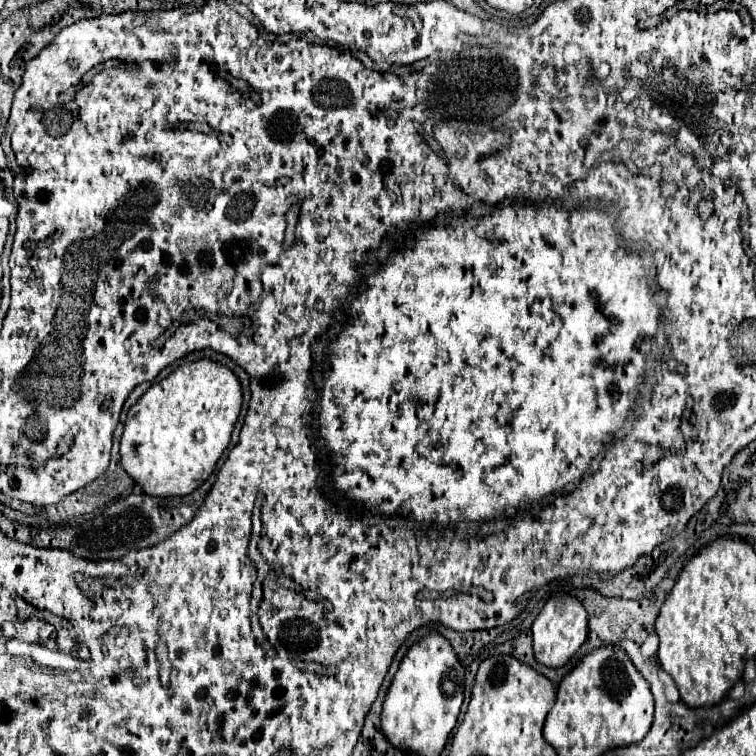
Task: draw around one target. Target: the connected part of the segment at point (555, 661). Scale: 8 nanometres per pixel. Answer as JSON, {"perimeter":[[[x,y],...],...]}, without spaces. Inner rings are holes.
{"perimeter":[[[555,594],[553,598],[549,598],[541,610],[541,614],[535,618],[533,626],[533,650],[535,650],[535,658],[551,668],[559,668],[563,666],[579,648],[581,644],[587,640],[587,632],[589,632],[589,624],[587,624],[587,612],[583,608],[583,604],[569,594]]]}

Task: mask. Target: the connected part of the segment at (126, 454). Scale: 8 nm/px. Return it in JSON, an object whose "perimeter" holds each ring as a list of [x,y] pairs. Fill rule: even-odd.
{"perimeter":[[[209,358],[185,362],[161,382],[153,384],[139,402],[129,410],[123,438],[121,438],[121,464],[125,472],[149,496],[187,496],[197,490],[215,470],[217,460],[231,442],[231,432],[241,414],[243,388],[239,378],[223,364]]]}

